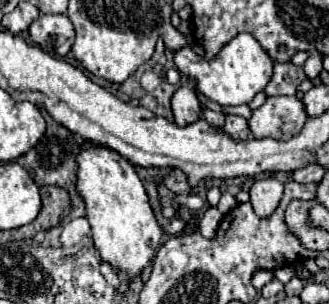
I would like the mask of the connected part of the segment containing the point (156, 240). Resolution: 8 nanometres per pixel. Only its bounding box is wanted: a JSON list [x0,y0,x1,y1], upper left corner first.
[76,142,162,280]

